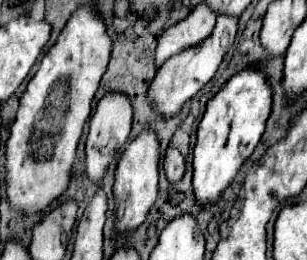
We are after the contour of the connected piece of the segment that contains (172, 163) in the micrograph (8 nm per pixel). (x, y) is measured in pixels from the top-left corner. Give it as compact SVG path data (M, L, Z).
M168 148L166 158L164 158L164 172L166 172L166 178L168 178L170 182L182 180L184 172L186 172L186 160L184 160L184 156L180 154L180 150Z

